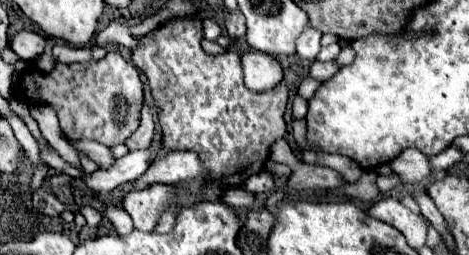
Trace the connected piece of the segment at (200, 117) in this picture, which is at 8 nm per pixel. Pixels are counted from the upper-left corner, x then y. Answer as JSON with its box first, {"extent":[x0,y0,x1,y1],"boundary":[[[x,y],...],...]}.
{"extent":[131,16,289,234],"boundary":[[[201,16],[167,22],[155,32],[137,36],[135,40],[137,46],[131,50],[131,60],[149,80],[157,104],[163,150],[193,150],[205,168],[201,178],[171,184],[179,202],[163,208],[153,230],[157,234],[167,234],[173,230],[181,208],[201,202],[199,196],[205,188],[237,188],[249,176],[259,174],[265,168],[271,144],[285,136],[283,114],[289,100],[289,88],[285,80],[281,80],[265,92],[247,90],[243,84],[241,54],[225,52],[221,56],[209,56],[203,52]]]}

